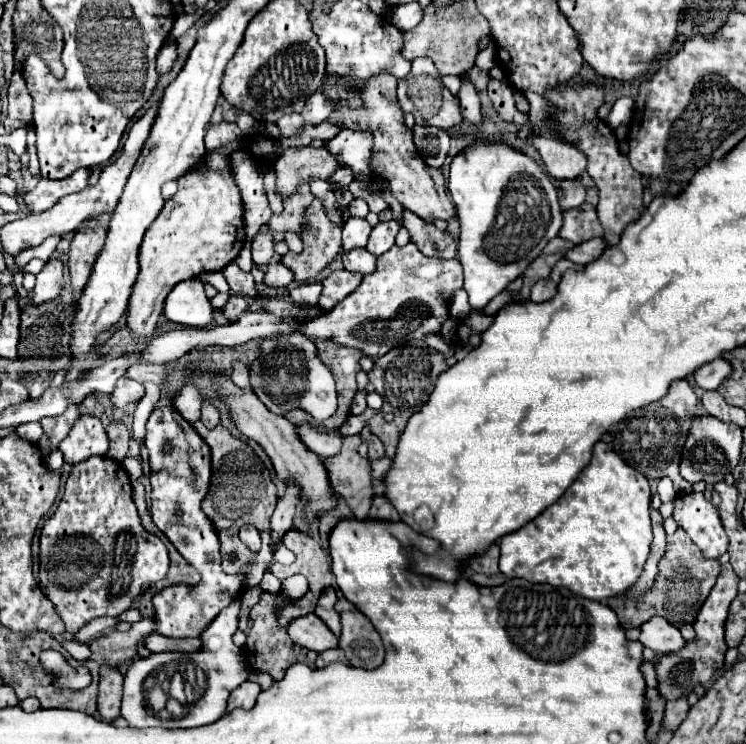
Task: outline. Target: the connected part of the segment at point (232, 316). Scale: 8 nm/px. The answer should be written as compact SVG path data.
M230 295L226 305L220 309L228 321L236 321L244 311L248 309L248 303L242 295Z

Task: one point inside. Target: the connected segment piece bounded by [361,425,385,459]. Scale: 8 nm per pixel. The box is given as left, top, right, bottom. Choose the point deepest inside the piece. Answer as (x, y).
(376, 449)

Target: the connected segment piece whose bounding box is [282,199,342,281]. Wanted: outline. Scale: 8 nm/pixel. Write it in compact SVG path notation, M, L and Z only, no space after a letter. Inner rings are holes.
M314 199L314 205L306 211L306 219L310 219L312 229L308 229L302 237L304 251L300 255L286 253L282 257L282 263L294 271L296 281L314 281L320 271L328 267L342 251L342 229L336 223L328 221L326 211L318 199Z

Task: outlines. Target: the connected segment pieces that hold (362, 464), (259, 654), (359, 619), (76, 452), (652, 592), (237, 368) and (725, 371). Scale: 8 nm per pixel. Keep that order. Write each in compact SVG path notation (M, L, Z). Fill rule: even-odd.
M346 437L342 449L334 457L322 459L334 491L346 501L358 521L364 521L372 505L372 483L368 459L358 455L360 437Z
M262 593L258 605L254 605L252 613L250 613L250 619L252 619L252 627L250 627L250 633L248 633L248 641L244 645L244 653L246 653L246 661L252 669L256 671L266 671L270 673L274 679L282 679L286 669L294 663L304 663L308 667L316 667L314 665L314 659L316 659L316 653L310 651L310 649L304 649L300 645L296 645L286 629L278 629L278 611L274 611L274 599L276 595L270 595L270 593Z
M358 609L342 613L340 647L354 667L376 669L384 661L384 645L378 631Z
M80 415L78 421L72 425L68 437L58 445L58 449L64 453L64 461L70 465L86 461L92 455L106 455L106 429L98 417Z
M678 527L678 531L674 535L666 537L666 553L662 555L662 559L658 563L658 575L656 575L652 587L648 591L644 591L640 597L630 597L630 595L618 597L616 595L608 601L608 605L616 611L624 629L640 627L642 623L646 623L648 619L652 619L656 615L666 617L676 627L686 625L686 623L692 625L696 621L696 615L698 615L700 607L704 605L710 589L714 587L718 573L720 573L718 559L706 559L702 555L702 551L686 535L686 531L682 527Z
M234 361L232 363L232 373L230 373L230 379L240 385L240 387L248 387L250 381L248 381L248 365L244 361Z
M722 357L698 367L694 371L694 381L698 387L702 387L704 391L708 389L718 389L718 385L722 383L722 377L730 375L730 363L722 361Z

